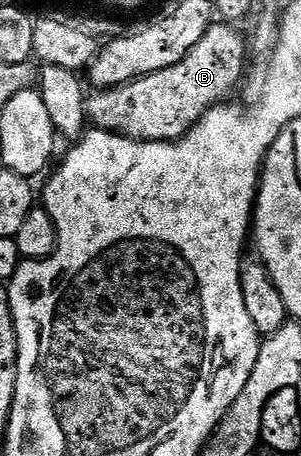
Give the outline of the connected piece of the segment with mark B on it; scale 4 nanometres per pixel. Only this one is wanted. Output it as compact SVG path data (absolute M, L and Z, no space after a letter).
M215 23L173 67L129 81L119 89L94 91L85 98L85 116L91 126L119 133L132 141L176 141L213 105L223 104L238 85L246 65L246 45L230 23Z

